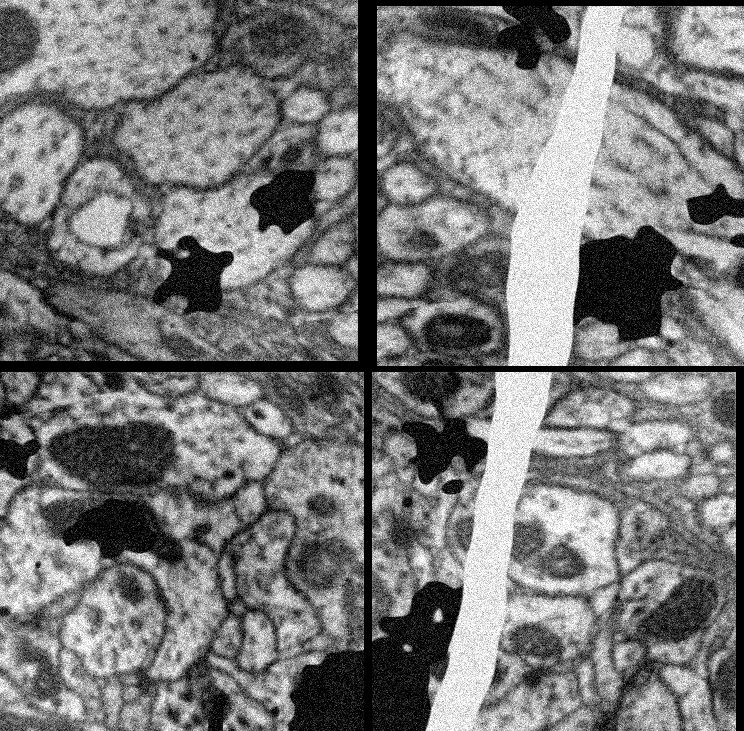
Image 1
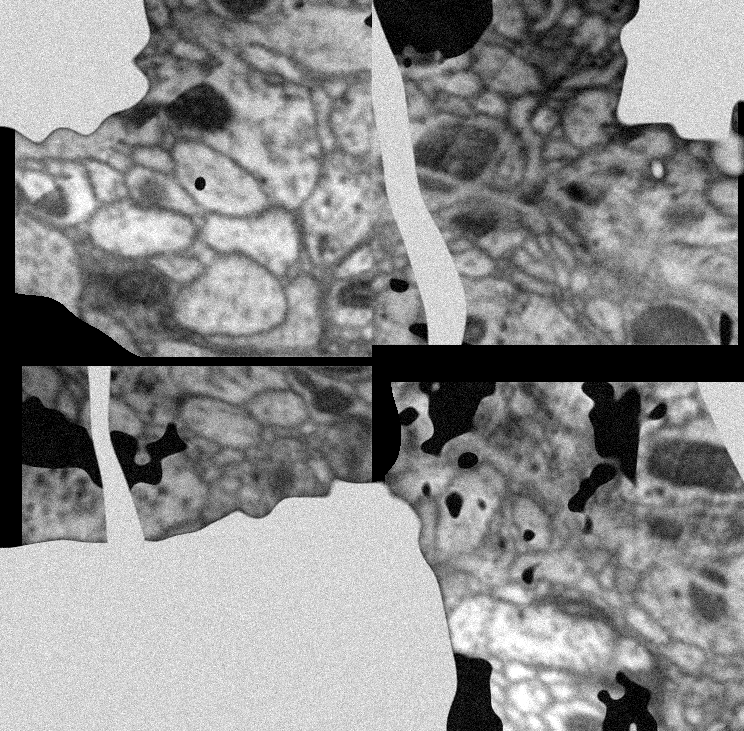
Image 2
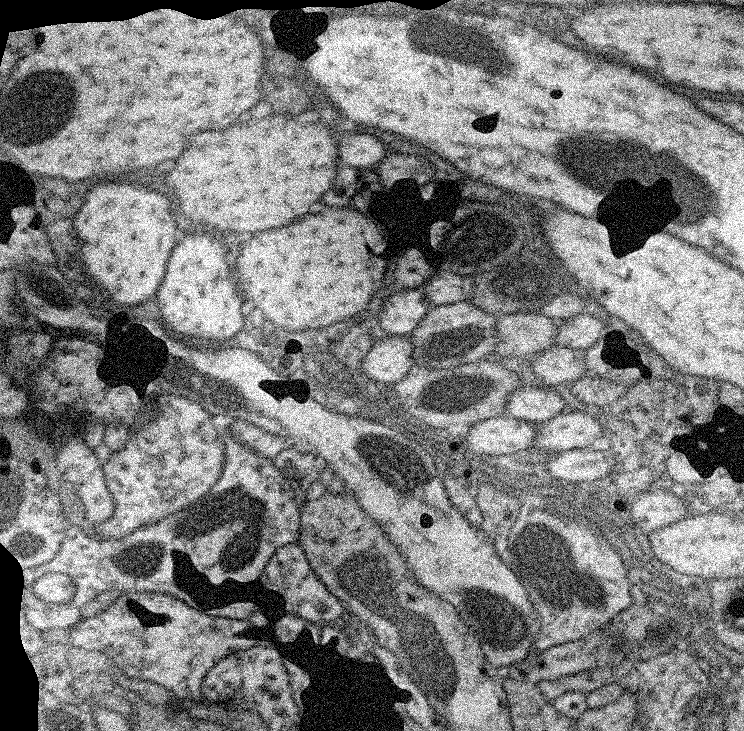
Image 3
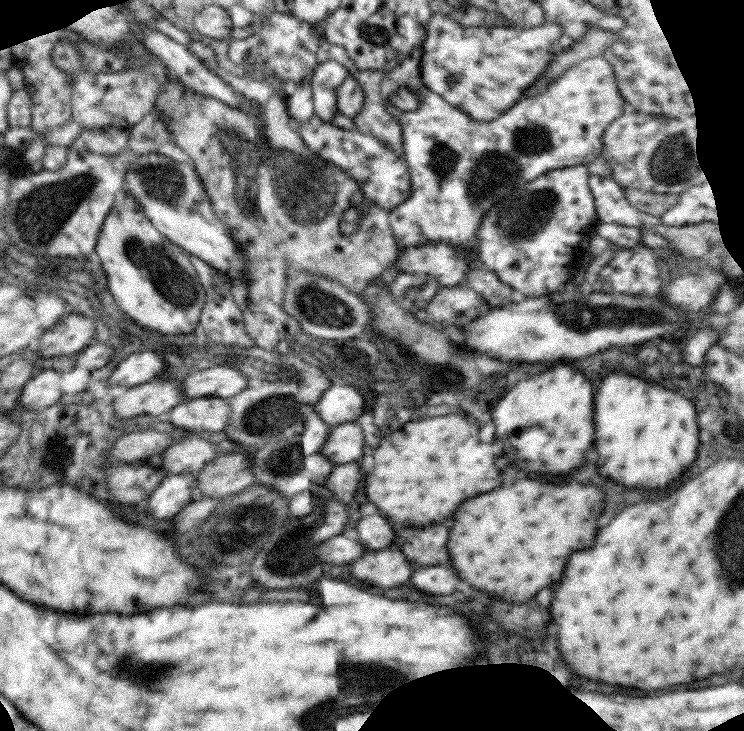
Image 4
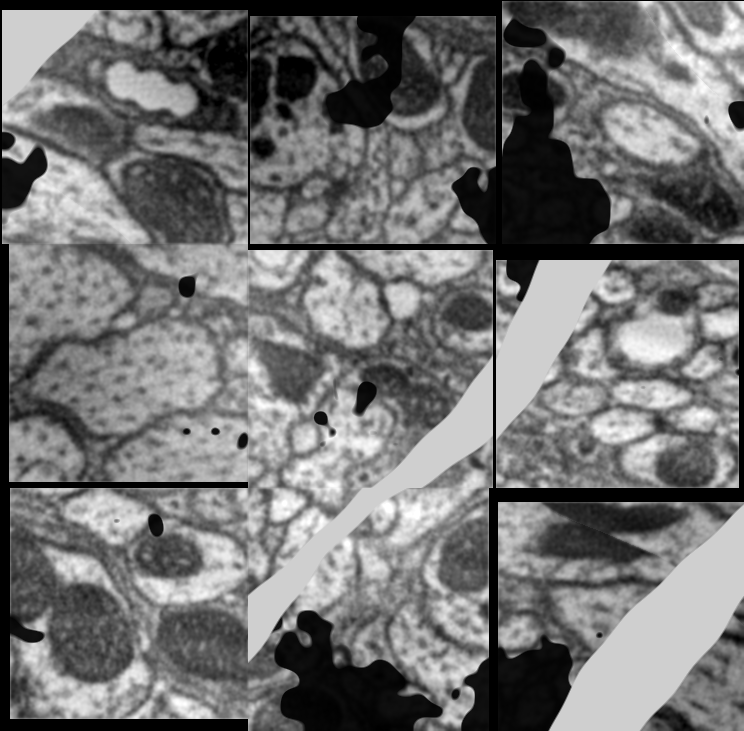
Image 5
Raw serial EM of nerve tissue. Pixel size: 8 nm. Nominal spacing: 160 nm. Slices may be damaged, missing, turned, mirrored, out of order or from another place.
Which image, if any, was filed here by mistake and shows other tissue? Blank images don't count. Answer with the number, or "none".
2

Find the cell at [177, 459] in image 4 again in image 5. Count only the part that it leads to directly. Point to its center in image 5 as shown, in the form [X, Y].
[707, 364]

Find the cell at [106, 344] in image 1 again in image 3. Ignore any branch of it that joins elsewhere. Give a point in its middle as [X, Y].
[212, 555]

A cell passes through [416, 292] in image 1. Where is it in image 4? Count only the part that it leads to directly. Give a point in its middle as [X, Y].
[315, 468]

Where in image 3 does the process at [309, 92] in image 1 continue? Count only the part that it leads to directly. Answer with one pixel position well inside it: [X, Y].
[364, 150]

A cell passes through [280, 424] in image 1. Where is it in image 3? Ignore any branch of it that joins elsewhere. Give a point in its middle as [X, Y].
[303, 470]

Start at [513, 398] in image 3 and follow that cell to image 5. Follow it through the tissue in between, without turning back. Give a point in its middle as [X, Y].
[661, 395]

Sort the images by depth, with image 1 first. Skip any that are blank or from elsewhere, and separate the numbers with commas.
1, 4, 3, 5

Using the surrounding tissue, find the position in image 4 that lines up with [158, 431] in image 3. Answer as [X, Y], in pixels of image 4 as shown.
[558, 254]

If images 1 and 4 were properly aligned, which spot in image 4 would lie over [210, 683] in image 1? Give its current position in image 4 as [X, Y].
[371, 46]

